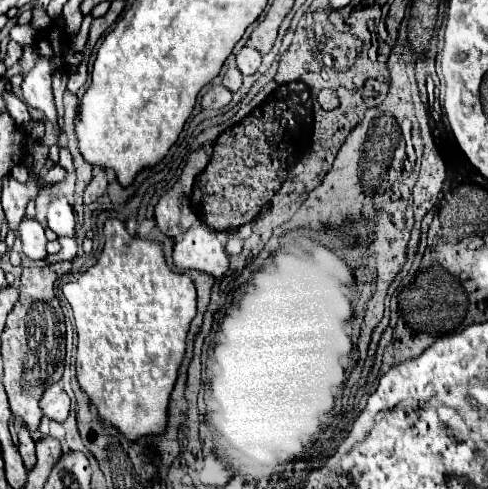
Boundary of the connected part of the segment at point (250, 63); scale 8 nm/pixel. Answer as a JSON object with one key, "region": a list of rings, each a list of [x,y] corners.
{"region":[[[251,45],[243,47],[239,53],[237,53],[237,67],[243,75],[253,75],[261,65],[261,53],[257,53]]]}

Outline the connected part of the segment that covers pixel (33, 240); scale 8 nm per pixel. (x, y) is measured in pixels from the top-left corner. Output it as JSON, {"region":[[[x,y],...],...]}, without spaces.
{"region":[[[25,215],[21,219],[21,225],[17,227],[17,231],[19,231],[21,243],[23,243],[23,253],[29,259],[45,259],[47,239],[45,239],[45,229],[39,225],[39,221]]]}

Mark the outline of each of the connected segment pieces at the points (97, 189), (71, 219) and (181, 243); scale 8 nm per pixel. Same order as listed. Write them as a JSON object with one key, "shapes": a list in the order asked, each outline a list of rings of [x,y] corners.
{"shapes":[[[[95,167],[95,169],[93,169],[93,179],[91,179],[91,183],[87,185],[87,189],[85,189],[85,195],[83,195],[85,203],[89,205],[89,203],[97,201],[101,195],[105,195],[105,191],[107,191],[107,185],[109,185],[109,181],[107,181],[107,175],[105,175],[105,171],[103,171],[103,169],[99,169],[99,167]]],[[[65,197],[53,199],[53,203],[49,205],[47,221],[49,221],[49,229],[57,237],[75,237],[75,215]]],[[[203,221],[189,227],[181,239],[175,239],[173,263],[177,271],[199,271],[221,279],[229,269],[229,257],[219,231],[209,229]]]]}

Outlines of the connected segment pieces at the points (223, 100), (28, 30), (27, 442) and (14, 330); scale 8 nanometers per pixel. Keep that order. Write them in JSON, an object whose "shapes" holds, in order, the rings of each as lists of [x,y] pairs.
{"shapes":[[[[215,85],[207,91],[207,95],[203,97],[203,107],[205,109],[221,109],[231,101],[231,91],[225,89],[223,85]]],[[[27,23],[27,25],[15,25],[11,29],[11,39],[17,41],[23,49],[27,45],[33,45],[35,43],[35,29],[33,29],[33,25],[31,23]]],[[[15,421],[15,429],[19,435],[19,453],[21,453],[27,469],[31,469],[35,465],[35,443],[33,443],[31,435],[27,433],[27,429],[19,421]]],[[[69,261],[55,265],[23,269],[19,285],[19,301],[7,317],[7,327],[3,331],[3,365],[5,377],[3,385],[9,397],[9,407],[15,419],[25,423],[29,431],[37,431],[41,423],[39,399],[43,391],[61,381],[65,367],[65,321],[61,305],[55,297],[55,281],[71,271]]]]}

